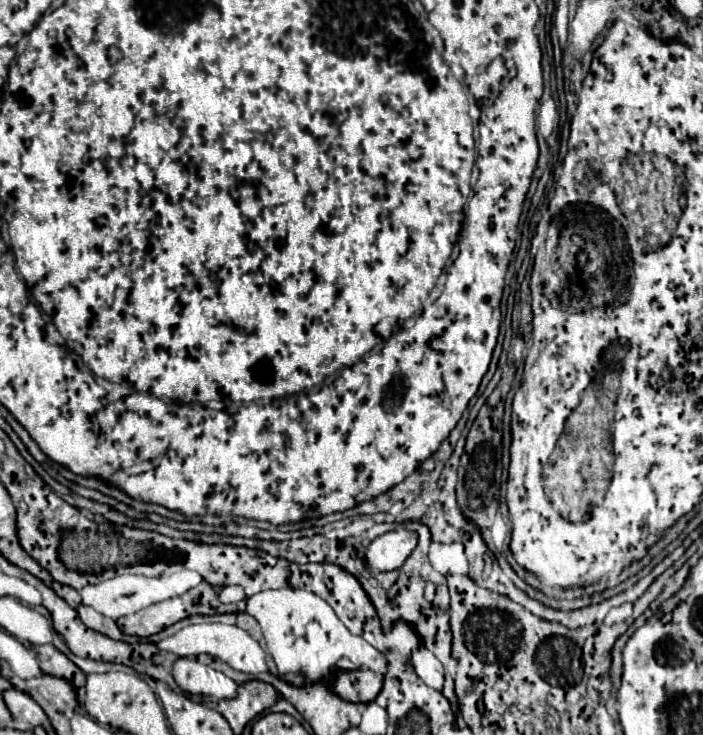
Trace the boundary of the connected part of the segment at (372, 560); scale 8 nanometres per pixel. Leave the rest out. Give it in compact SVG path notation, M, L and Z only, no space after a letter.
M397 528L377 536L367 546L367 562L377 570L397 570L403 566L407 556L417 548L417 532Z

